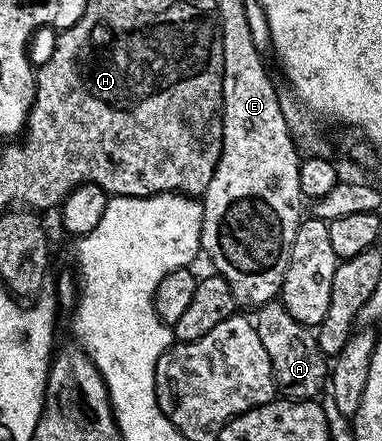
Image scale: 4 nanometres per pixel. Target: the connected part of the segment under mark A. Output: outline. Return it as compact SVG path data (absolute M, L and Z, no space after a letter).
M272 301L258 308L253 322L257 337L261 337L261 345L265 345L265 353L269 353L278 394L288 399L315 399L318 391L328 386L329 359L321 353L314 330L301 325L281 301Z

